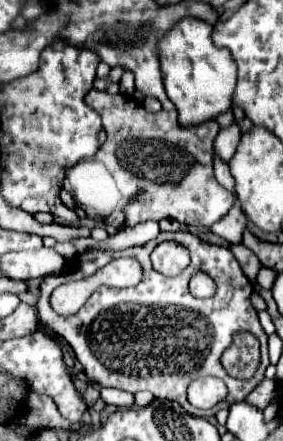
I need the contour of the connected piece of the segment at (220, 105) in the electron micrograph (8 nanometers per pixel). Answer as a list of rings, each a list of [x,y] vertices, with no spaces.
[[[184,17],[158,45],[164,87],[170,101],[178,109],[180,125],[206,123],[232,107],[236,65],[228,49],[214,47],[210,35],[212,27],[208,23],[204,23],[202,19]]]

